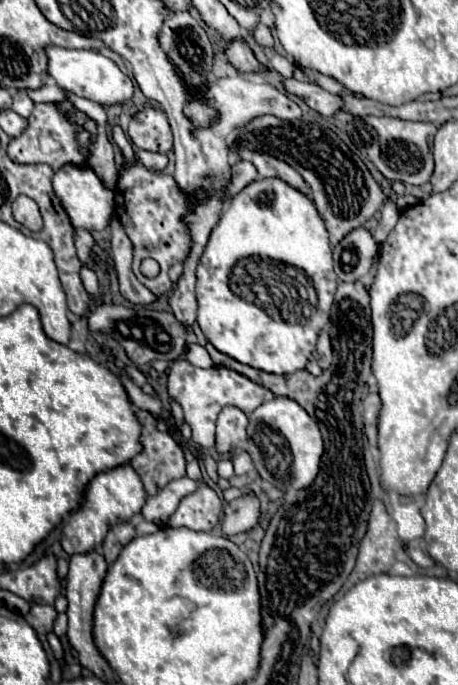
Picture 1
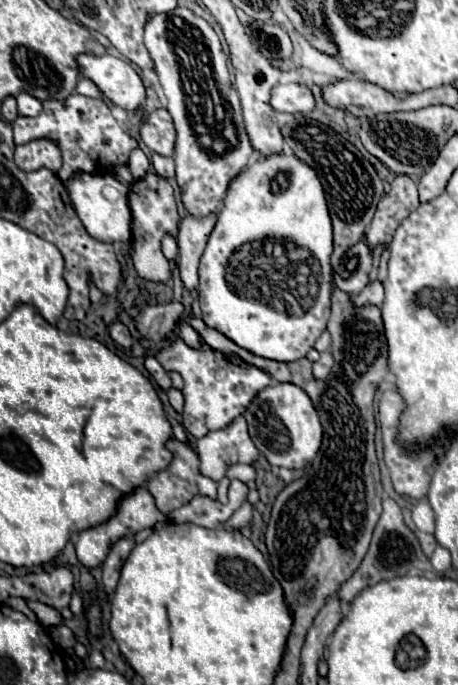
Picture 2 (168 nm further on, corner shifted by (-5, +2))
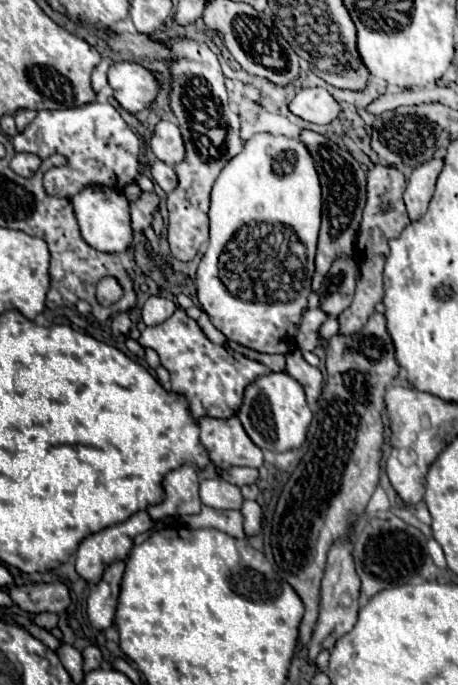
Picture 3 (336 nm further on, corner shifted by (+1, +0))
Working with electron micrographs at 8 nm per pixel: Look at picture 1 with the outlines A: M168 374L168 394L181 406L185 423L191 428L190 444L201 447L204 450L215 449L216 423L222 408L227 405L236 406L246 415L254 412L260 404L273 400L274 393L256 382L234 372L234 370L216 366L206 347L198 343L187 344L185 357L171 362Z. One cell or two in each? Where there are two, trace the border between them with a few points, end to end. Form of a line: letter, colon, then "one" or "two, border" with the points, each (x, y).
A: two, border (184, 359), (199, 367), (207, 368), (214, 365)

